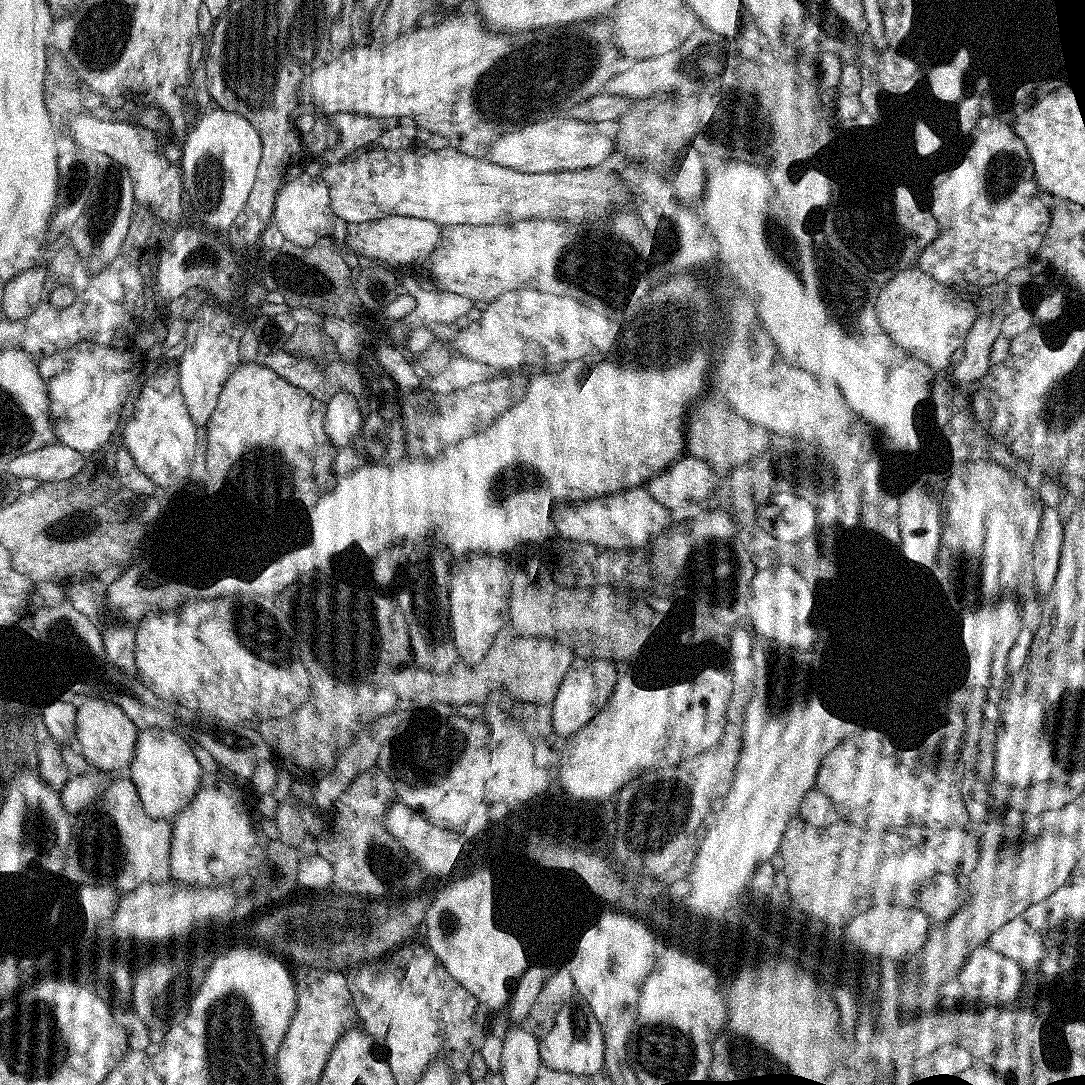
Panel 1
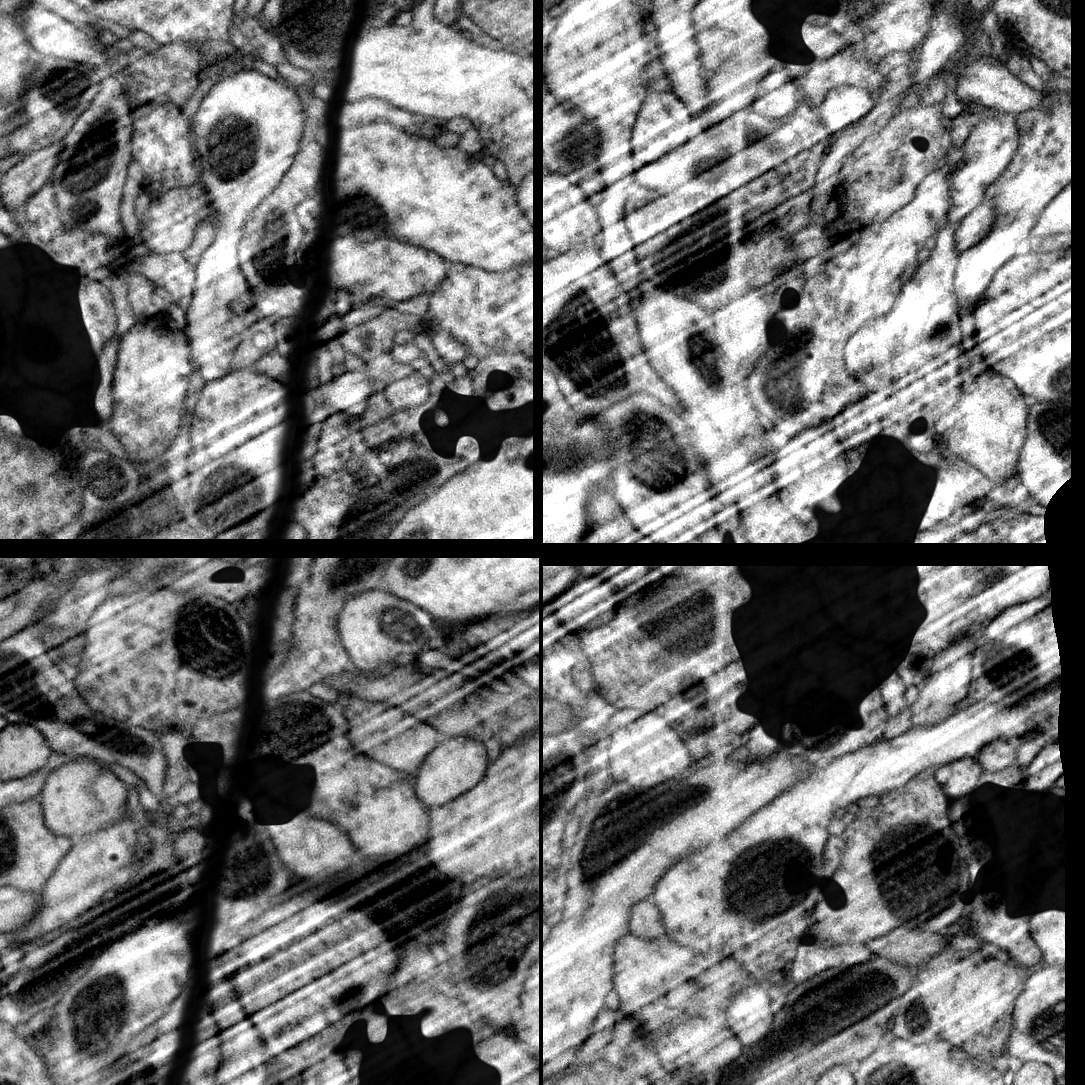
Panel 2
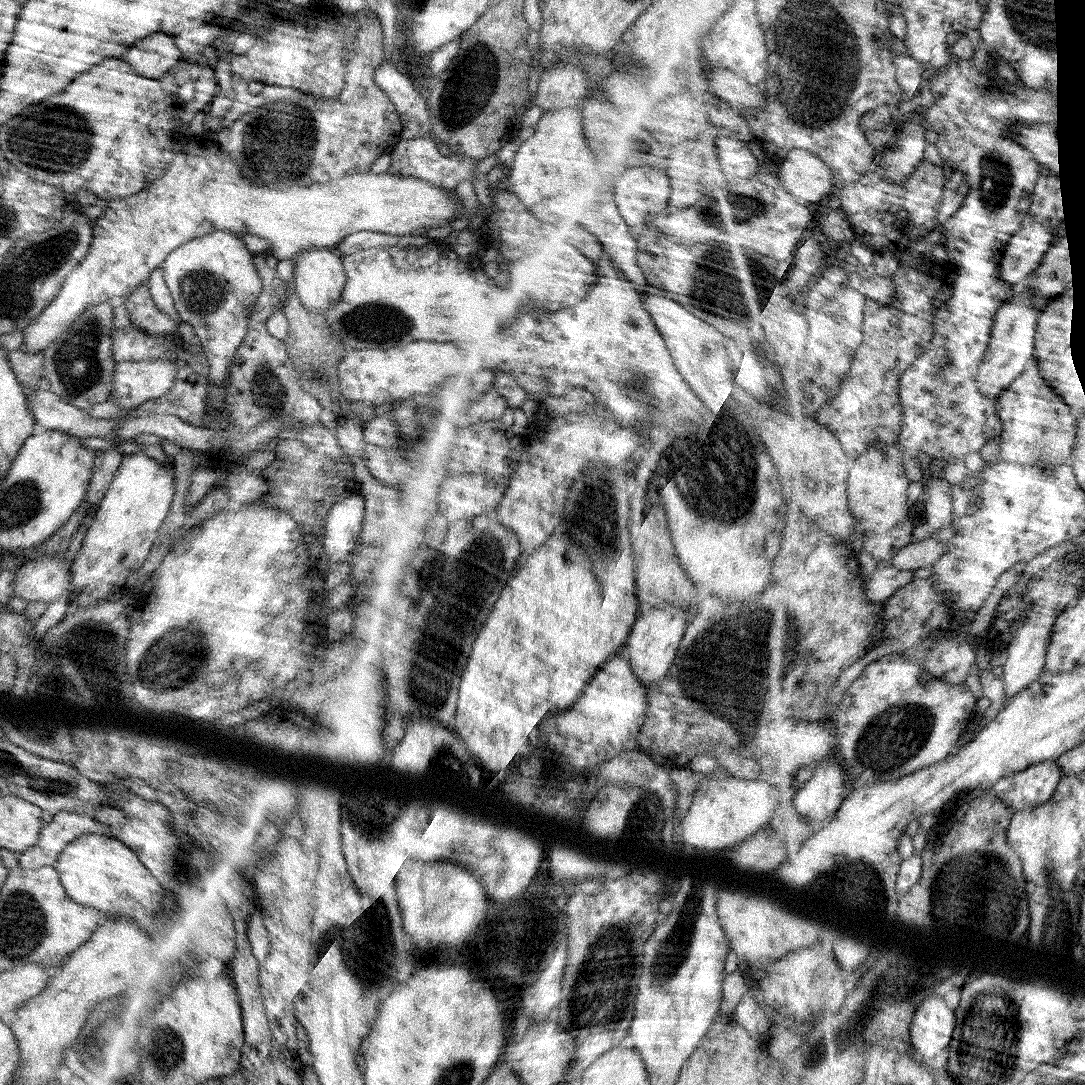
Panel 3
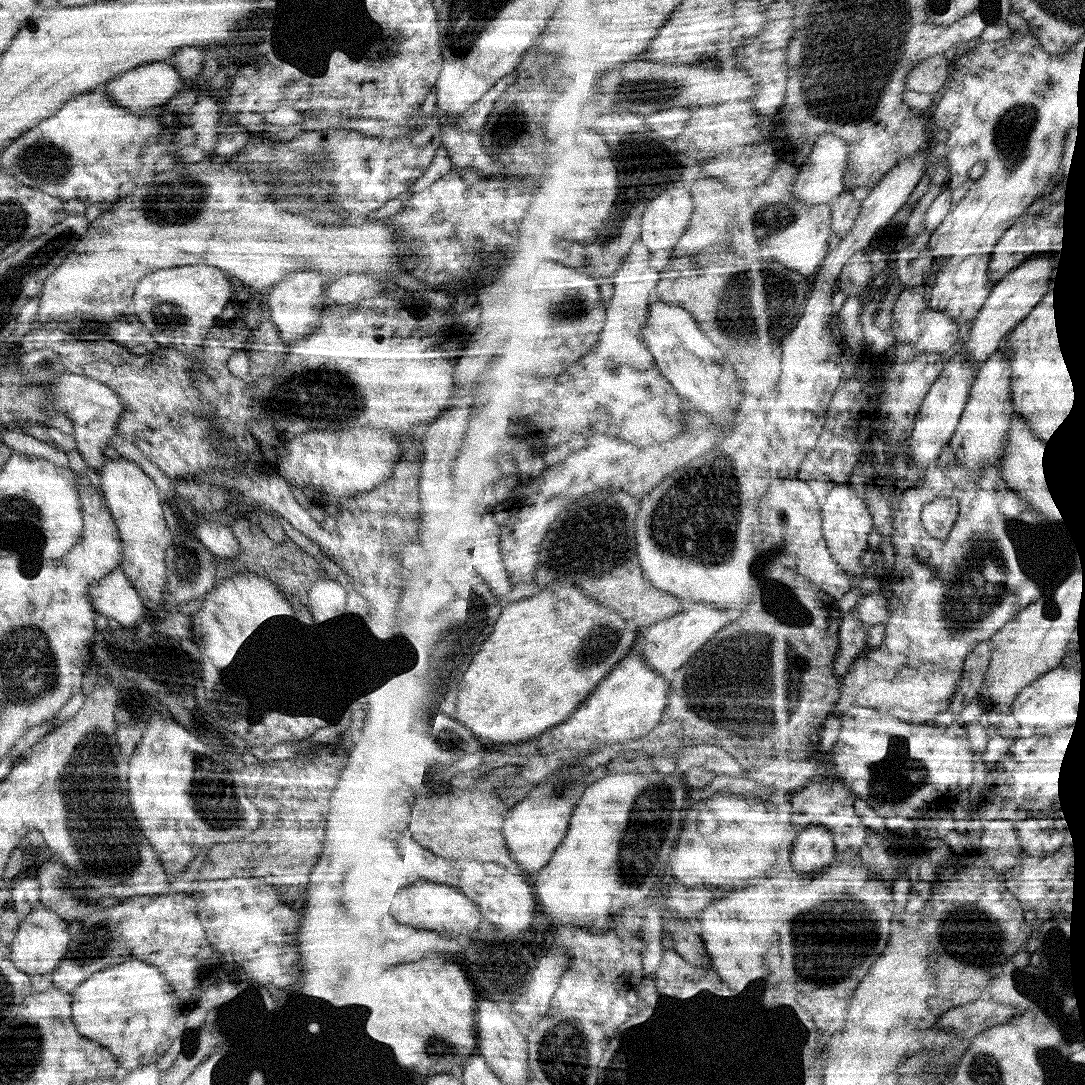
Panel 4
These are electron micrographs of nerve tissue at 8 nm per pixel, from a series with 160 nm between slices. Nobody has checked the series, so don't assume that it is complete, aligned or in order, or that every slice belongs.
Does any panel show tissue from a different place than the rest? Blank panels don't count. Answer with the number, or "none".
none

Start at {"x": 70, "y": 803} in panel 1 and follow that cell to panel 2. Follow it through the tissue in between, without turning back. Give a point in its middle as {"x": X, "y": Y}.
{"x": 5, "y": 794}

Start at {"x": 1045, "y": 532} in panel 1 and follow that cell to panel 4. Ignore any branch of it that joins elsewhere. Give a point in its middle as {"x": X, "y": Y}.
{"x": 943, "y": 597}

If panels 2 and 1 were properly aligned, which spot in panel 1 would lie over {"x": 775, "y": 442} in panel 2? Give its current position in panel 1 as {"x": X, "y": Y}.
{"x": 860, "y": 286}

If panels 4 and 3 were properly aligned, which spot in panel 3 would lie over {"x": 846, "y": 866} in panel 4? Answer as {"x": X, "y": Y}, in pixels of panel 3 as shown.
{"x": 849, "y": 834}

